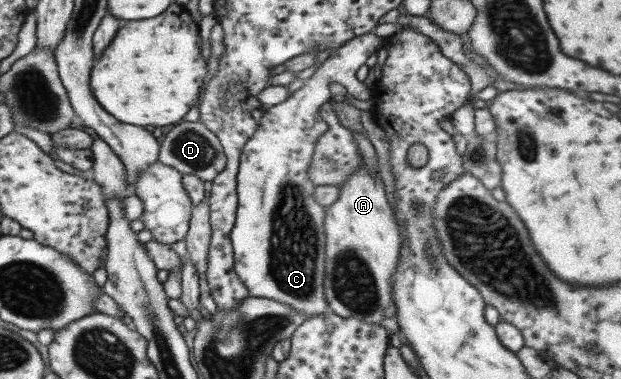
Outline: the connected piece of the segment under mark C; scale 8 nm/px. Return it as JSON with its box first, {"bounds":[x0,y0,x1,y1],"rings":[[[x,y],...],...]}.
{"bounds":[230,32,387,318],"rings":[[[370,32],[346,41],[332,50],[330,58],[320,64],[316,72],[293,92],[288,101],[268,107],[260,120],[260,127],[241,151],[237,172],[237,213],[230,241],[233,247],[234,272],[248,289],[248,297],[272,298],[284,302],[290,308],[306,314],[307,318],[324,314],[330,310],[324,295],[324,268],[326,260],[326,232],[324,214],[326,209],[314,197],[317,187],[309,178],[309,167],[317,140],[328,130],[327,122],[319,114],[319,108],[331,101],[330,81],[345,86],[356,100],[374,99],[376,92],[369,89],[356,77],[356,71],[377,52],[380,46],[387,46],[387,37],[378,37]]]}

